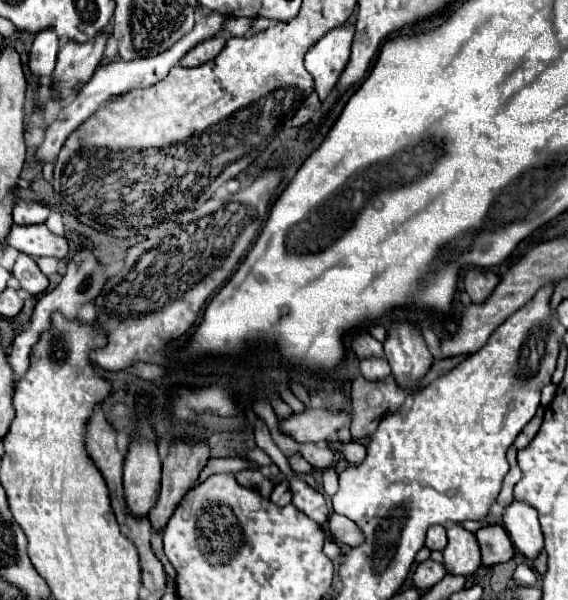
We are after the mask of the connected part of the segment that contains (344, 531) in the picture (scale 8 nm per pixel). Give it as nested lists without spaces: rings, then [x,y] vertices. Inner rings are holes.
[[[332,514],[328,520],[328,530],[332,534],[332,540],[336,544],[348,544],[348,546],[360,546],[366,538],[364,532],[358,528],[356,522],[352,522],[346,516]]]

